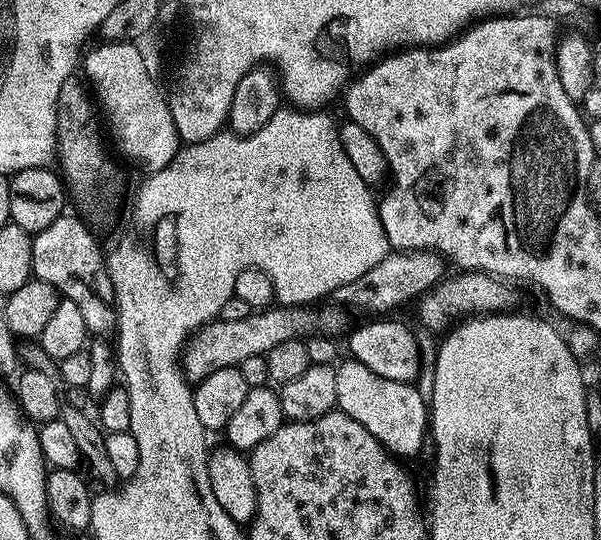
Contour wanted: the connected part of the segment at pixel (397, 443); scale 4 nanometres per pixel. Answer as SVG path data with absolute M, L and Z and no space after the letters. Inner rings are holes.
M347 358L347 363L339 362L336 367L337 410L343 411L352 421L360 421L372 437L379 439L391 456L414 455L428 439L428 403L417 391L417 386L400 381L388 381L372 373L357 359Z

